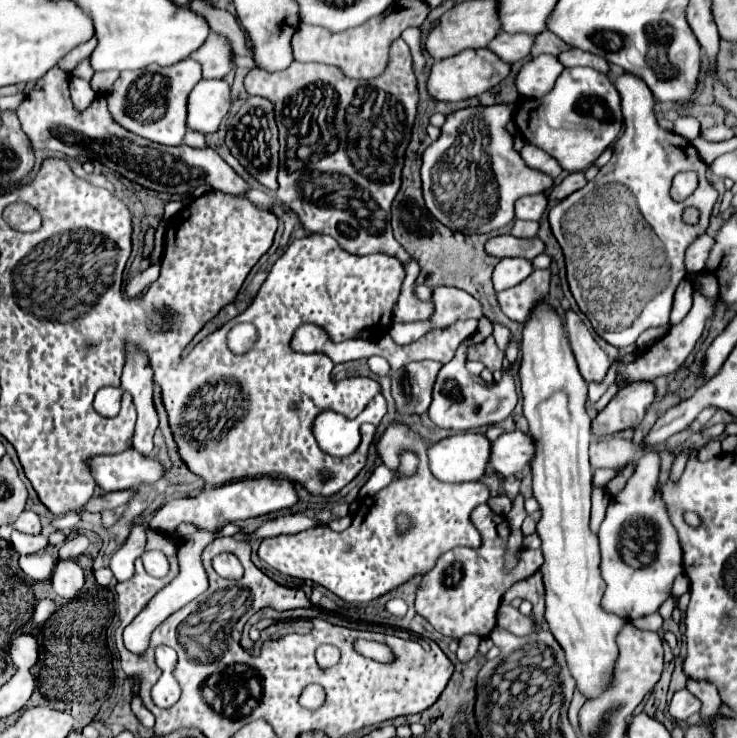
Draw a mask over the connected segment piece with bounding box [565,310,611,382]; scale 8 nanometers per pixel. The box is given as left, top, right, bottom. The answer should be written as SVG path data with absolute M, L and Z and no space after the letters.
M573 310L565 312L565 328L569 334L571 350L579 364L579 372L585 378L585 382L603 382L611 366L609 356L599 348L589 328Z

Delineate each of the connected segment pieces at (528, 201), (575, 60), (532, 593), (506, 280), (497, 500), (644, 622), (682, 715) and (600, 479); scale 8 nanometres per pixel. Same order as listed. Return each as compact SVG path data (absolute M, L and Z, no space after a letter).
M533 194L523 196L515 204L515 218L521 220L539 220L547 208L547 196L545 194Z
M577 48L567 50L567 52L561 52L559 54L559 60L567 68L573 68L573 66L589 66L589 68L595 68L597 72L603 72L603 74L609 72L609 62L607 60L603 60L601 56L595 56L591 52L577 50Z
M535 572L533 576L513 584L505 592L503 602L511 602L513 598L527 598L529 602L533 602L533 618L535 622L541 622L543 612L545 612L545 584L541 578L541 572Z
M503 258L493 272L493 286L497 292L521 284L533 272L533 262L523 258Z
M495 496L495 498L489 500L489 506L491 506L491 510L497 512L497 514L509 514L509 510L511 510L511 500L509 500L507 496Z
M655 612L651 616L645 616L645 618L639 618L639 620L633 620L631 622L635 628L641 628L641 630L651 630L651 632L657 632L663 624L663 618Z
M679 690L675 692L671 704L669 704L669 714L675 718L675 720L687 720L691 718L693 714L697 714L701 708L701 702L689 692L689 690Z
M605 468L595 470L595 472L593 472L593 486L595 486L595 488L603 488L615 474L617 474L617 470L605 470Z

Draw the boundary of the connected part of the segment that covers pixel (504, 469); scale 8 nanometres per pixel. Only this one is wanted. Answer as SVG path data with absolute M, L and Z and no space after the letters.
M513 430L499 436L491 446L491 466L501 476L515 476L535 456L535 440L531 440L529 432Z

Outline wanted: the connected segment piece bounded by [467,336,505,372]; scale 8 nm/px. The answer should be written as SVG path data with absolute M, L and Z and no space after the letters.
M489 336L483 344L477 344L477 346L469 348L469 354L467 354L467 360L479 360L479 362L483 362L491 372L501 370L503 358L505 358L505 354L497 348L493 336Z

